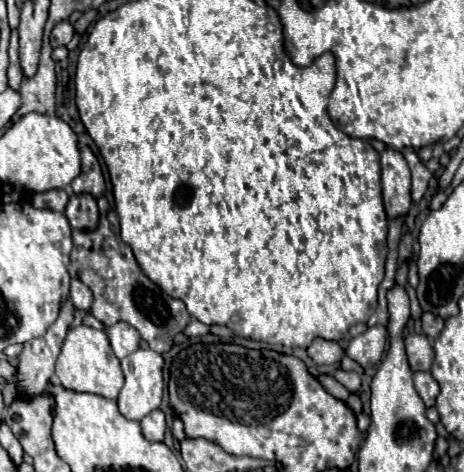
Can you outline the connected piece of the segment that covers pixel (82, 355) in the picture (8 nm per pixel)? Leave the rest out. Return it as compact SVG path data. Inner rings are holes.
M86 325L70 327L70 331L64 339L62 351L58 355L58 361L56 361L56 377L60 379L60 383L66 389L96 393L106 399L116 399L116 393L124 385L120 361L112 353L112 347L110 347L106 333L100 329L94 329L94 327L86 327Z

